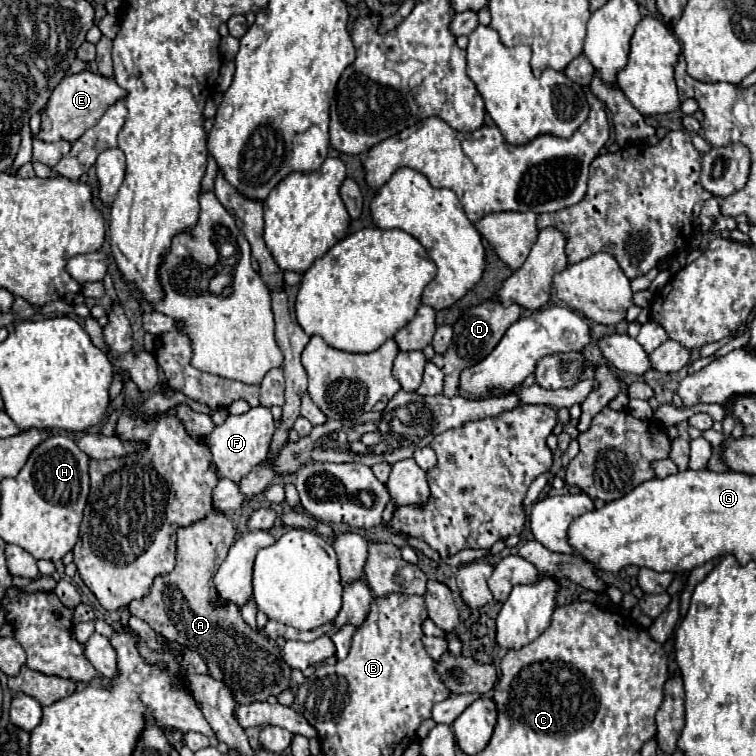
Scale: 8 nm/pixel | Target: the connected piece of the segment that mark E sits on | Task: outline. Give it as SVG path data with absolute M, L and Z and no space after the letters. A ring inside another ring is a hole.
M79 72L79 74L65 76L57 84L57 88L51 92L51 98L47 102L47 108L41 120L41 130L37 132L37 136L43 142L57 142L57 140L73 142L89 126L95 126L101 114L105 114L105 110L121 98L125 98L125 90L121 90L113 78L101 78L99 74L93 74L93 72Z

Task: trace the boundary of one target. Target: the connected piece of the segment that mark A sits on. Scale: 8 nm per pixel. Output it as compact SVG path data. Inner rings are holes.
M209 514L209 518L205 518L205 522L195 522L193 526L177 530L175 570L171 574L155 578L151 594L141 600L133 600L129 604L129 610L131 610L131 616L145 620L155 632L163 634L167 640L175 640L175 642L195 650L205 660L205 664L209 668L209 676L223 682L231 690L237 706L245 706L245 704L253 704L253 702L267 702L269 696L279 696L281 692L289 690L291 688L291 668L287 668L287 664L281 660L281 650L277 648L277 644L273 644L259 630L245 624L245 620L241 616L241 608L237 604L225 602L225 604L213 606L213 602L219 598L213 578L215 578L221 562L225 560L231 544L235 542L235 534L237 534L237 530L235 530L233 522L223 514Z

